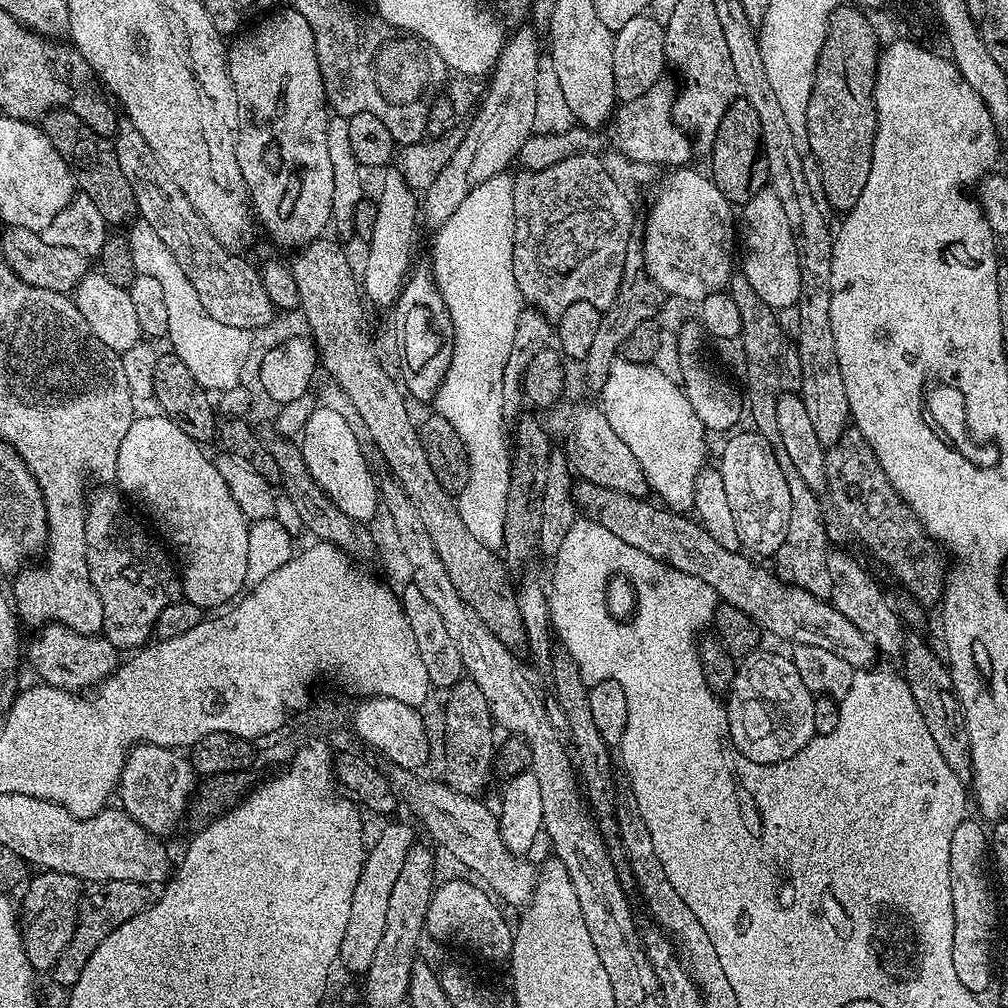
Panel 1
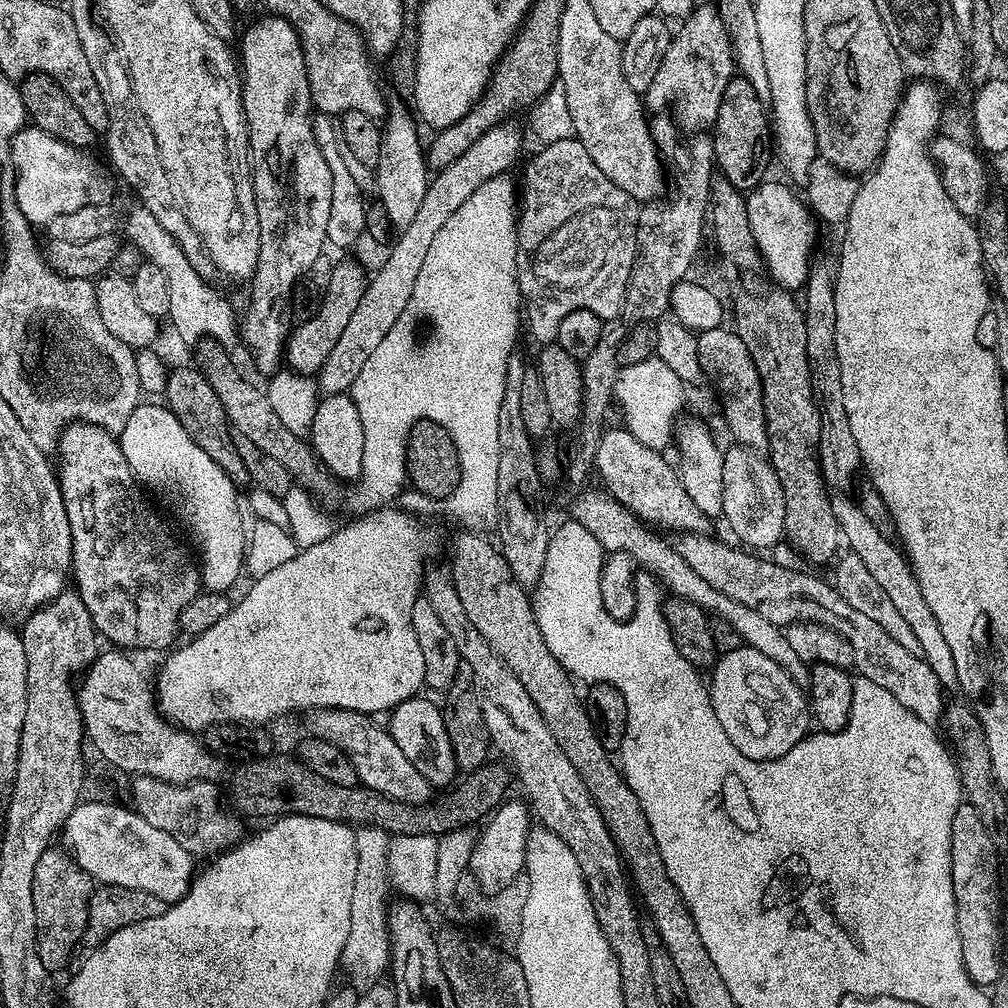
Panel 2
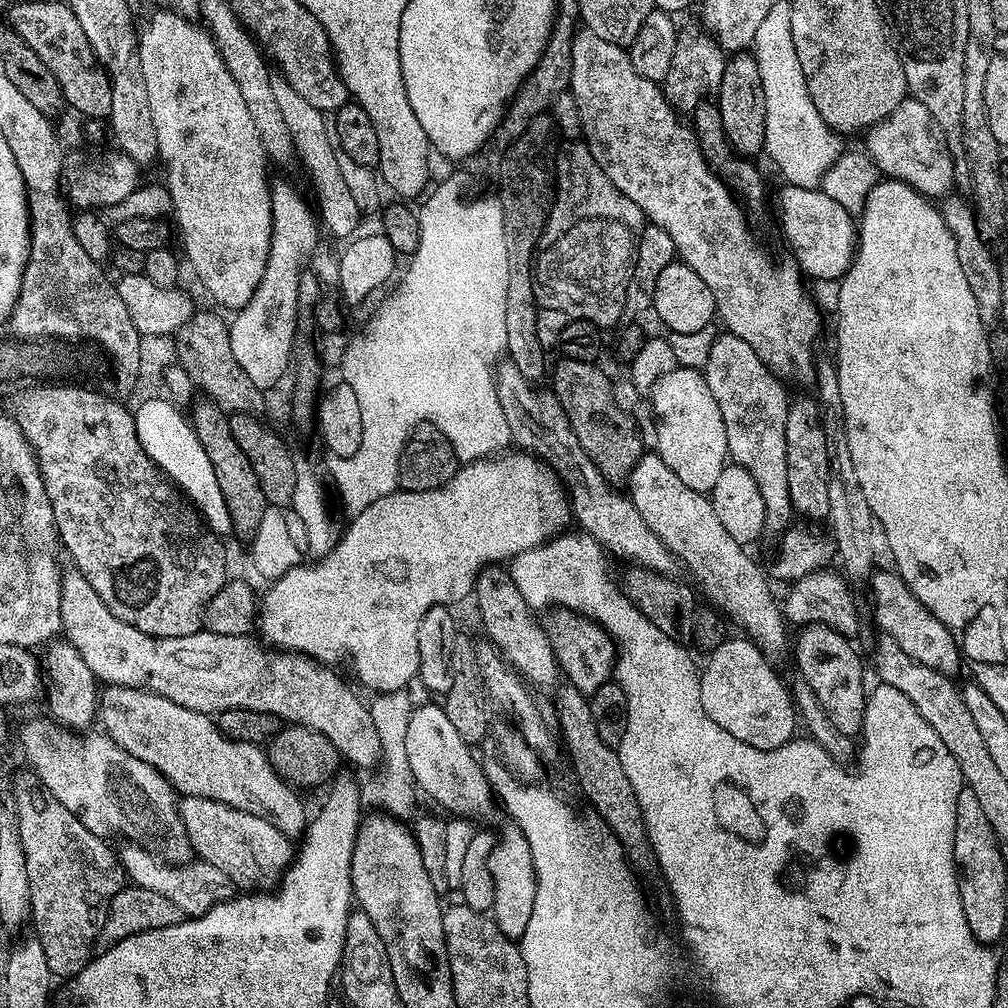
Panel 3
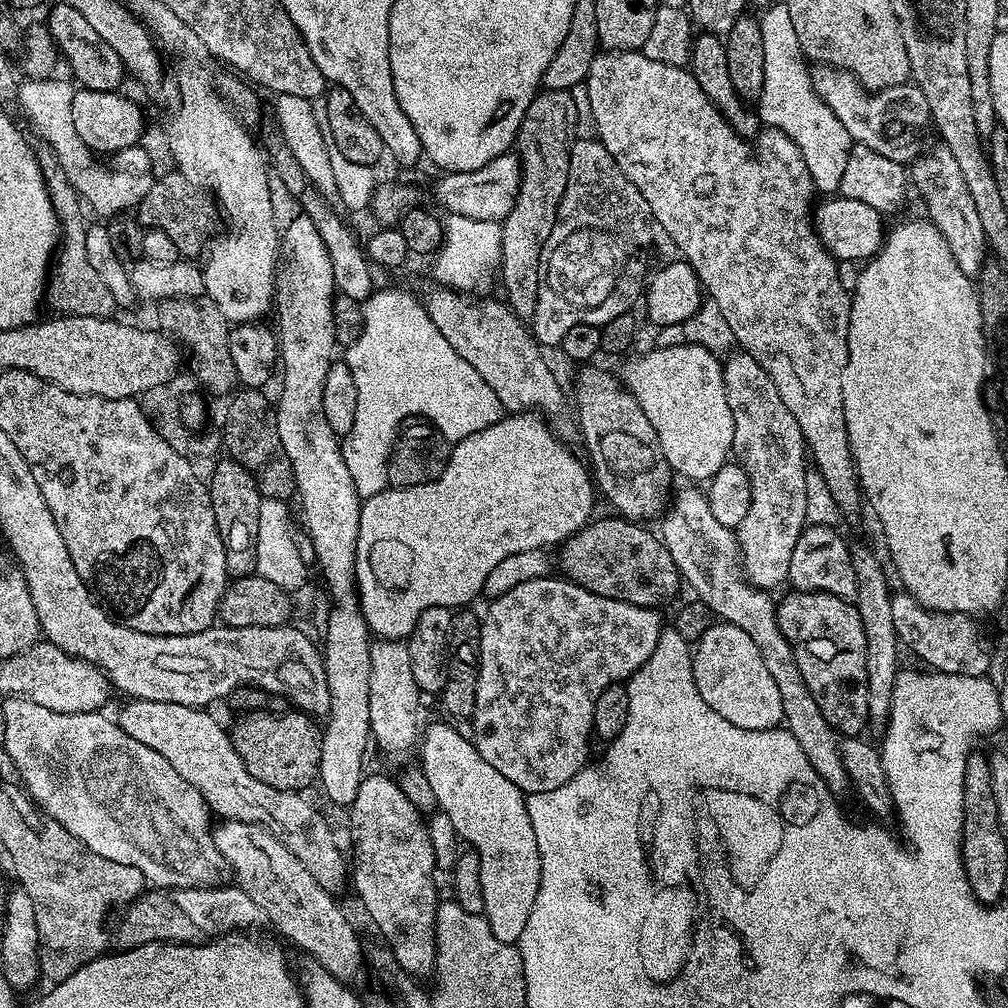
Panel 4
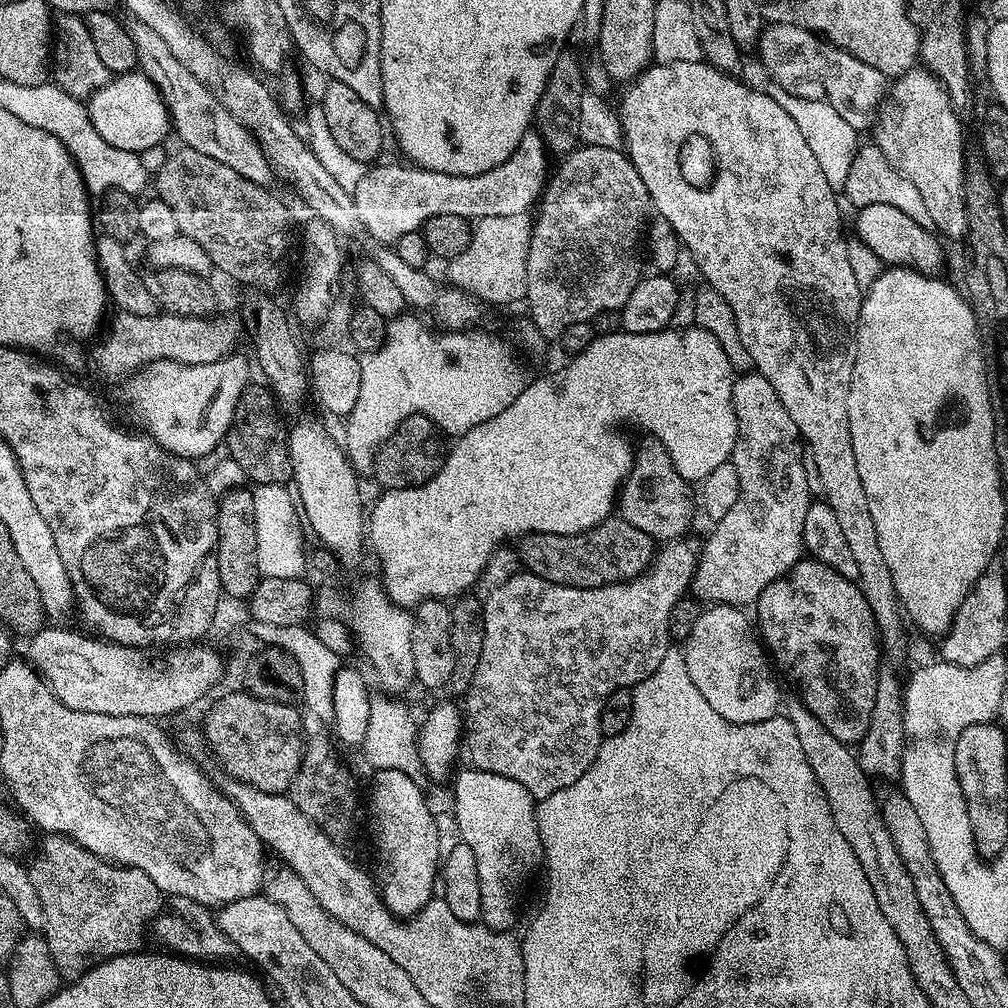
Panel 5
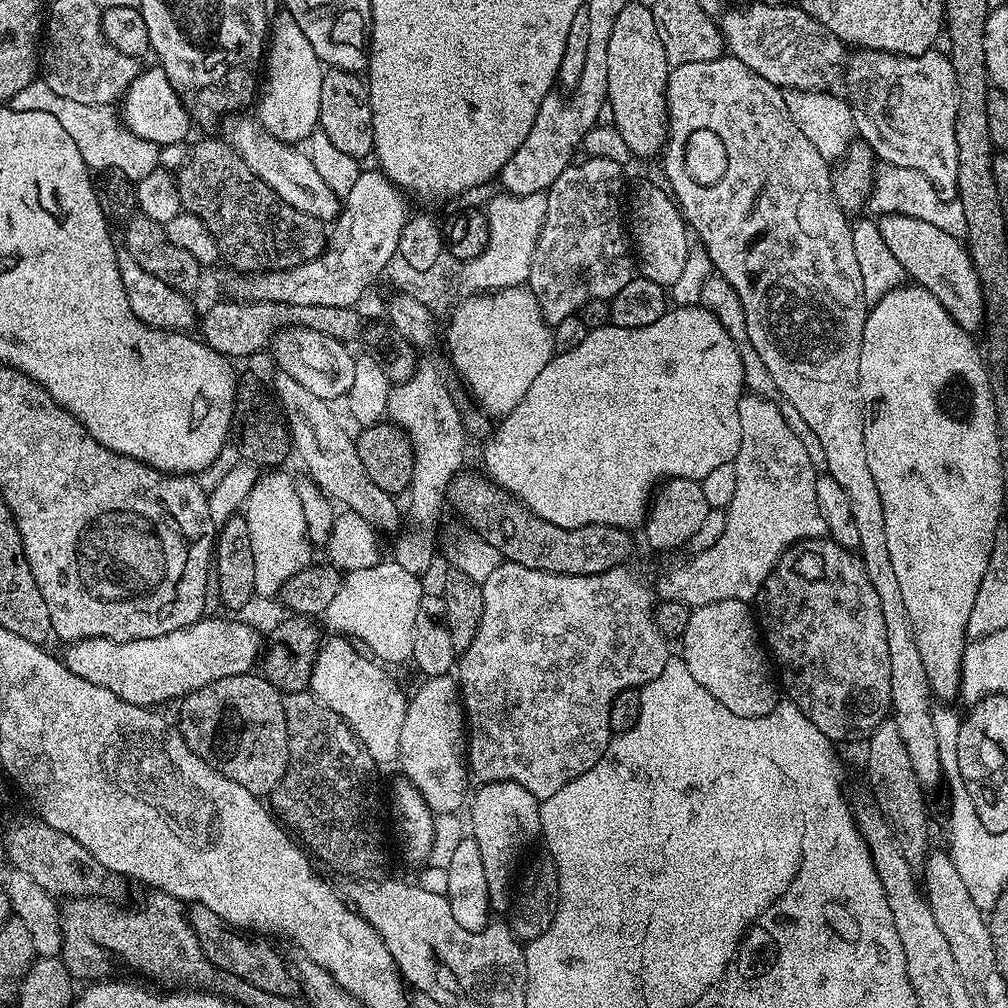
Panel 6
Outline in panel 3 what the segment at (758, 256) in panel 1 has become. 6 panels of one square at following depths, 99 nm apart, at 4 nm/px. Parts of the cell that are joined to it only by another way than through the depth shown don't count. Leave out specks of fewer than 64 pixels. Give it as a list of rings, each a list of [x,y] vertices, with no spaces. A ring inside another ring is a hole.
[[[793,184],[781,187],[776,208],[780,211],[780,228],[788,243],[791,259],[800,265],[805,277],[839,281],[848,273],[858,247],[858,224],[853,213],[815,188],[799,188]]]

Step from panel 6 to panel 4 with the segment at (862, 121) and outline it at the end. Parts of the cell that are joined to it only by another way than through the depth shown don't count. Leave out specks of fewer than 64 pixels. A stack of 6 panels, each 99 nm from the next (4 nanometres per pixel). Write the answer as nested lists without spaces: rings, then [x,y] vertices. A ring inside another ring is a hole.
[[[937,146],[929,156],[921,155],[911,168],[911,183],[916,183],[916,188],[928,207],[927,219],[931,220],[938,234],[946,238],[946,246],[950,246],[950,254],[954,262],[958,262],[958,270],[970,278],[979,277],[990,256],[988,239],[982,230],[982,222],[978,219],[978,210],[974,210],[974,198],[970,198],[966,190],[962,170],[958,170],[958,162],[954,162],[954,154],[950,154],[946,147]]]

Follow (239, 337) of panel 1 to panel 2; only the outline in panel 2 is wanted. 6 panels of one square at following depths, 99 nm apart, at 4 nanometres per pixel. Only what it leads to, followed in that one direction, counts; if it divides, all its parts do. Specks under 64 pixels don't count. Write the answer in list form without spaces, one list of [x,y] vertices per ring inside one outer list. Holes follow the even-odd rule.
[[[139,206],[128,216],[128,236],[132,239],[132,244],[141,252],[143,259],[147,263],[158,266],[162,274],[166,274],[166,282],[170,282],[170,310],[167,319],[172,320],[176,327],[176,332],[184,340],[203,341],[207,338],[212,342],[225,342],[224,340],[237,339],[238,336],[238,316],[232,313],[232,308],[211,288],[211,283],[206,282],[205,277],[190,266],[190,258],[182,254],[182,246],[170,236],[165,229],[150,214],[150,210]]]

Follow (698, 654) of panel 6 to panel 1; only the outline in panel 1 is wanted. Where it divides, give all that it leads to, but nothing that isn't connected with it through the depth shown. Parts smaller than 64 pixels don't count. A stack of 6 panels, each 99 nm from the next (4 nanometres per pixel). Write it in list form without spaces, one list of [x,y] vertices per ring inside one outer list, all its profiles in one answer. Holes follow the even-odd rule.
[[[757,650],[739,661],[734,682],[726,693],[726,707],[732,741],[742,755],[750,758],[755,764],[777,764],[786,758],[794,758],[794,754],[798,754],[798,750],[802,750],[802,746],[809,744],[812,737],[817,735],[814,726],[816,700],[812,692],[806,690],[791,658],[764,651]]]

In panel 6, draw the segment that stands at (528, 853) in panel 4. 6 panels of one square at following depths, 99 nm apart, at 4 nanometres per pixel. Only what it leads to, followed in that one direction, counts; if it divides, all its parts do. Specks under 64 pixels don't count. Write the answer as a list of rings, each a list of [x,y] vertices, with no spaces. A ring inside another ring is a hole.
[[[490,782],[480,784],[477,789],[477,792],[475,789],[470,796],[470,808],[472,804],[470,834],[478,842],[478,851],[482,854],[482,866],[486,870],[486,890],[490,894],[490,909],[493,913],[504,914],[510,908],[508,883],[511,882],[512,875],[513,880],[517,875],[524,851],[535,840],[537,843],[541,839],[541,801],[537,800],[534,794],[530,794],[526,786],[518,786],[518,782]]]

